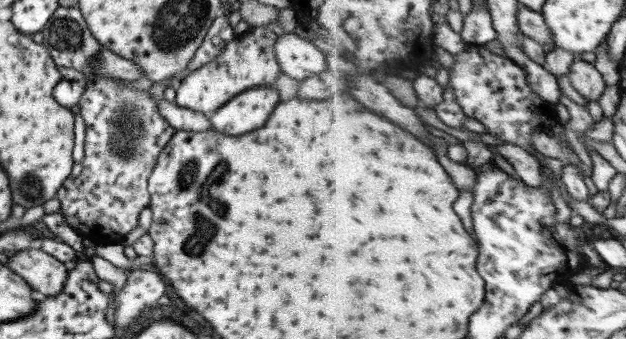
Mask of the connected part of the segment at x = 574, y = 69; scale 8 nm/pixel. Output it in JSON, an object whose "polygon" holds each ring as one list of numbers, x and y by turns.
{"polygon":[[578,58,571,65,568,78,574,89,587,100,598,101,607,88,603,73,594,63]]}

